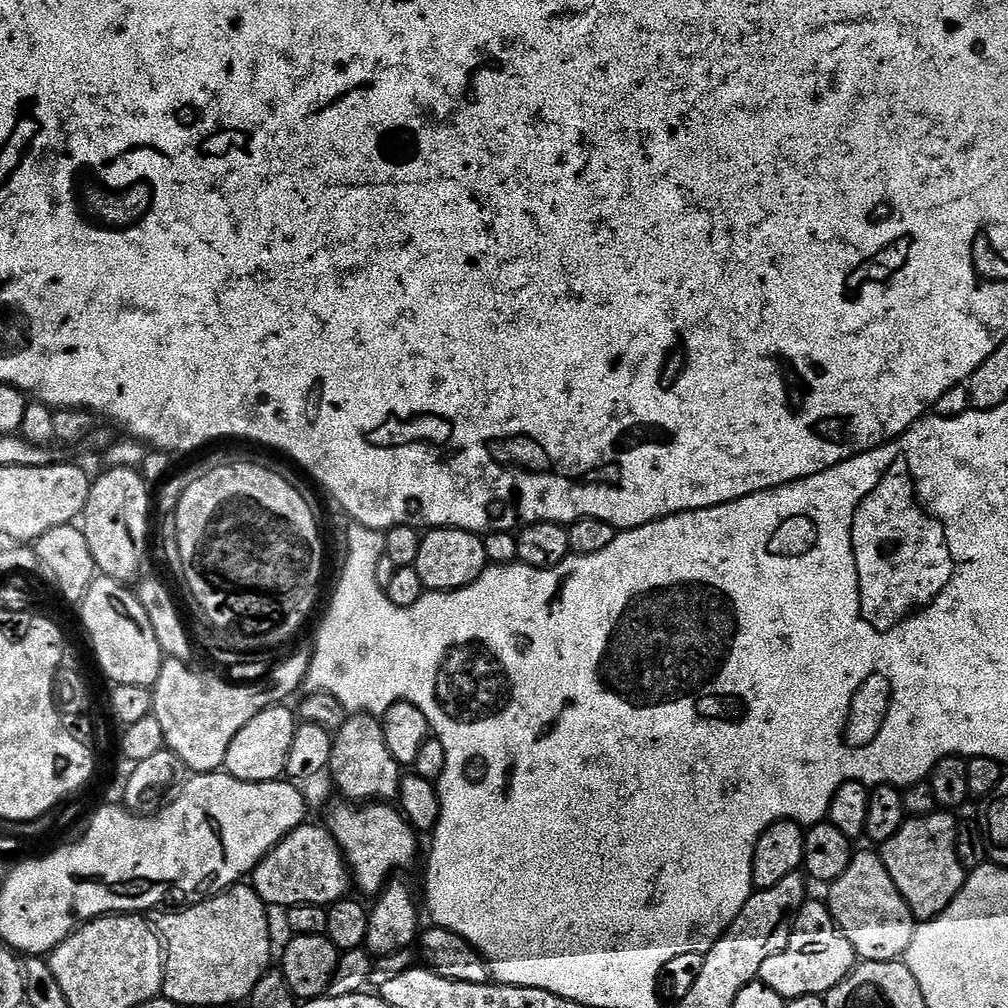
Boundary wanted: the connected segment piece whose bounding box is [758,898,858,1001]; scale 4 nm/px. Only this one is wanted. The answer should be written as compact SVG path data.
M808 898L790 925L788 945L774 954L774 958L766 958L766 962L762 962L758 980L784 997L785 1001L796 1000L800 996L824 996L838 986L838 982L845 980L857 963L856 951L833 922L827 903L820 901L819 904Z

